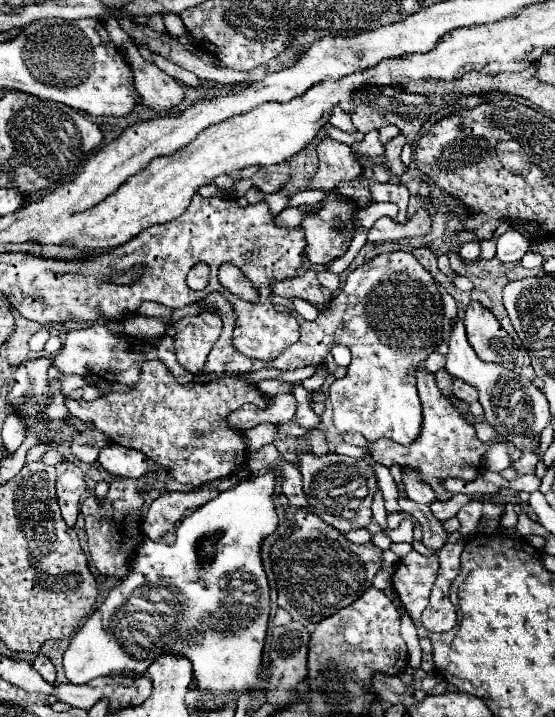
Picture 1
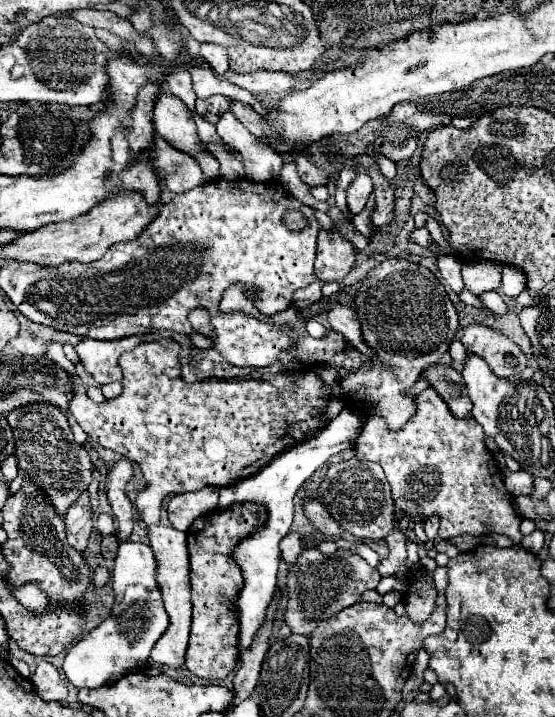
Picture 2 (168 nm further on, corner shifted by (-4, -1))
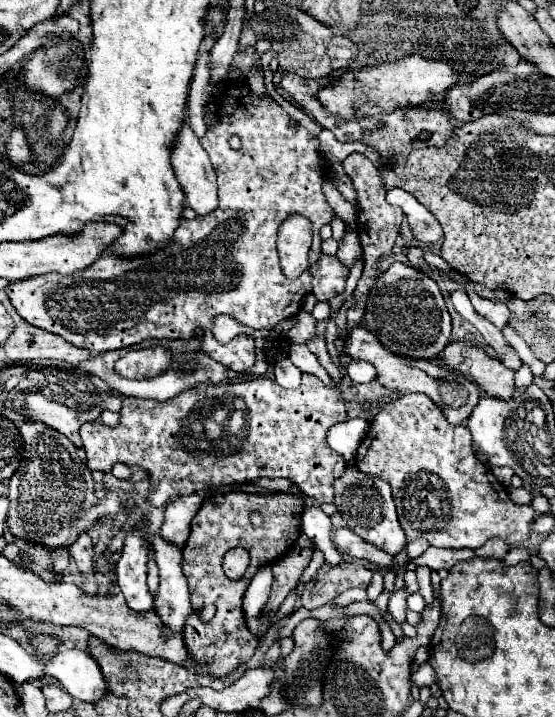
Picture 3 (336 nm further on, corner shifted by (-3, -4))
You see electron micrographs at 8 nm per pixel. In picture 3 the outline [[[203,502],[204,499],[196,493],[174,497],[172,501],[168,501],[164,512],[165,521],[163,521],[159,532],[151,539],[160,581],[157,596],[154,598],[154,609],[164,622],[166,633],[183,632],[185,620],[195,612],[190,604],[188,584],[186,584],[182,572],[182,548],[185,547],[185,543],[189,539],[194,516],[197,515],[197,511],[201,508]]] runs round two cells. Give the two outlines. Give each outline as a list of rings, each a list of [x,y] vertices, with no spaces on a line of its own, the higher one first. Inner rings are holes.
[[[196,493],[174,497],[172,501],[168,501],[164,512],[165,521],[158,532],[162,540],[176,548],[184,548],[189,539],[194,516],[203,502],[204,499]]]
[[[158,533],[151,541],[160,581],[154,609],[164,622],[166,633],[183,632],[185,620],[195,610],[190,604],[188,584],[182,572],[182,548],[165,543]]]

